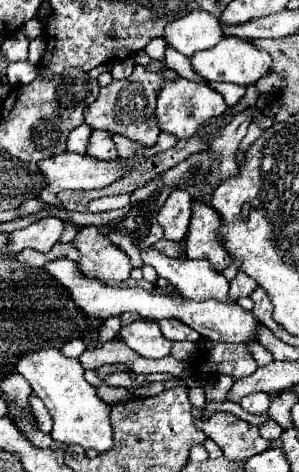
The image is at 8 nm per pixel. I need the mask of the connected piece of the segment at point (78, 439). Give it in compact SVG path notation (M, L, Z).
M48 347L28 353L28 357L24 357L24 361L20 361L16 369L30 383L32 391L44 401L48 413L52 415L54 427L50 437L54 441L96 451L108 451L114 445L108 417L110 405L96 395L96 389L92 385L88 385L88 381L84 379L84 367L78 363L78 359L68 359L62 355L62 351Z

